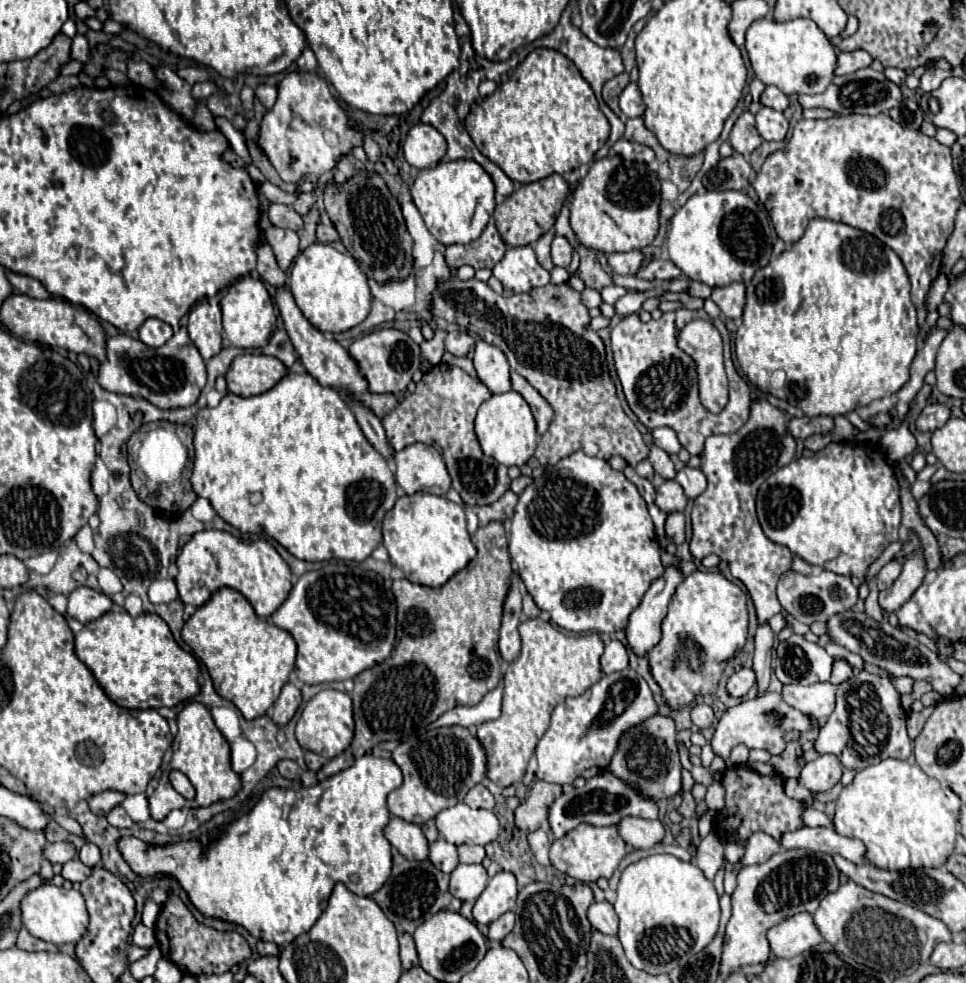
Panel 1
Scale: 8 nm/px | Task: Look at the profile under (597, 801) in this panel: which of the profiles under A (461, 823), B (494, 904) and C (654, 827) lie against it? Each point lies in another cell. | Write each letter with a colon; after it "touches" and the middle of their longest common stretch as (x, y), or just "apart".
A: apart
B: apart
C: touches (637, 817)

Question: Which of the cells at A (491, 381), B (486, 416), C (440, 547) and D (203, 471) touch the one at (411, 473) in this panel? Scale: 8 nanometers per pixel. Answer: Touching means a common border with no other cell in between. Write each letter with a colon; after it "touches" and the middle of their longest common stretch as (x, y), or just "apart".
A: apart
B: apart
C: touches (427, 492)
D: touches (393, 474)

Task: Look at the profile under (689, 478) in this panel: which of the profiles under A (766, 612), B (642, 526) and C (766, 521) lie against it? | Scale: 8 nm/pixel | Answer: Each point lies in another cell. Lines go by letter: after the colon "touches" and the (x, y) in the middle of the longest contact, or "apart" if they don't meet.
A: touches (706, 483)
B: apart
C: apart

